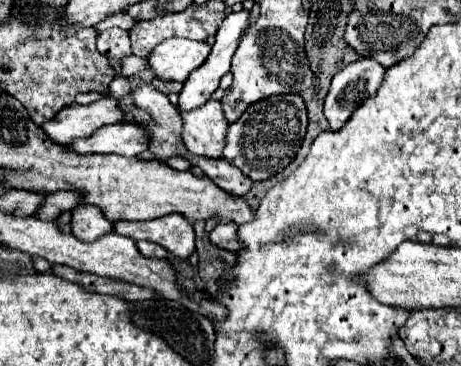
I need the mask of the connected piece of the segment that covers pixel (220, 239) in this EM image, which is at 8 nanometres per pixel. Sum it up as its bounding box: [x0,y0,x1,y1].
[211,222,243,252]

